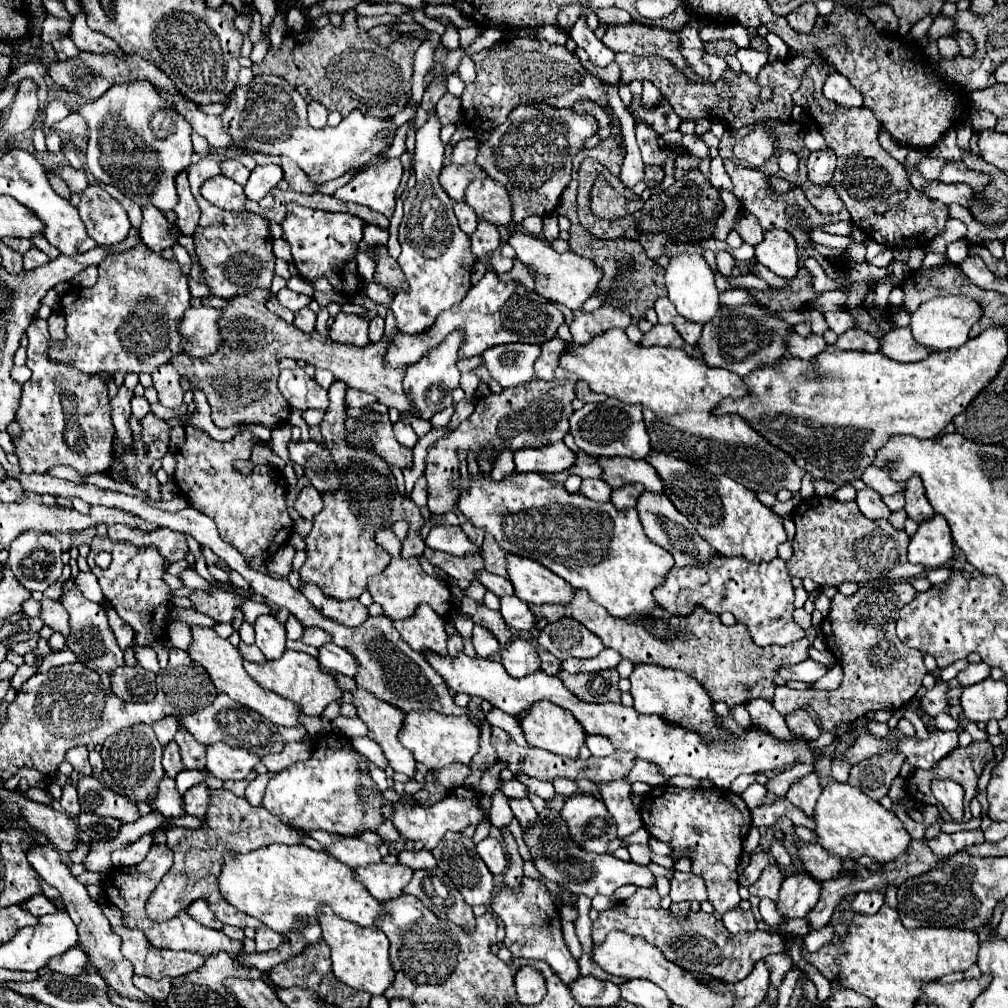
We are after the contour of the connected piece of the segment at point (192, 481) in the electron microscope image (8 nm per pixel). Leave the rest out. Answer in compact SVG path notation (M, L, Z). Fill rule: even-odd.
M186 427L186 441L184 441L184 455L176 455L176 485L182 491L182 495L190 501L190 505L194 509L198 509L200 513L208 515L216 527L220 537L230 543L234 549L238 549L238 553L246 559L252 557L262 557L264 561L270 559L272 553L276 553L276 549L288 539L290 531L292 531L292 519L288 515L288 507L286 507L286 481L282 477L282 473L274 467L268 465L256 465L252 475L240 475L234 469L234 461L238 459L250 459L252 447L258 443L258 437L254 437L252 433L244 431L240 435L236 435L232 441L226 443L212 443L212 437L206 435L204 431L196 429L196 427Z

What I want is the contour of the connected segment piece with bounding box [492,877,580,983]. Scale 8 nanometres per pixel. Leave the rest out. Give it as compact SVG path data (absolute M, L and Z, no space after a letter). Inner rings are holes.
M524 877L518 891L502 887L492 899L492 911L506 923L504 947L508 947L514 957L546 961L564 983L570 983L574 981L574 977L580 977L578 963L572 959L568 945L562 937L560 913L552 901L552 893L538 879Z

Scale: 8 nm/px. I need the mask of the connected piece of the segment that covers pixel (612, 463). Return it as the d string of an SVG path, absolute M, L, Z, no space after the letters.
M596 457L600 469L602 469L602 479L616 489L618 485L626 485L626 483L642 483L648 491L654 493L662 493L662 481L660 477L654 473L654 467L650 463L646 463L644 459L634 461L628 457Z

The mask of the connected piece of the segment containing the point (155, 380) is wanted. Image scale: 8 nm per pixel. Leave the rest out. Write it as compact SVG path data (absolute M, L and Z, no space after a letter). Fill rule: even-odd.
M164 363L158 369L154 369L154 373L152 373L152 385L158 391L158 401L164 407L176 409L176 407L182 405L184 389L180 385L180 375L172 367L172 363Z

